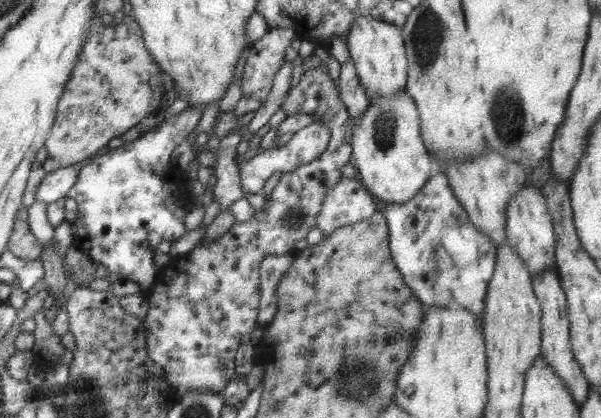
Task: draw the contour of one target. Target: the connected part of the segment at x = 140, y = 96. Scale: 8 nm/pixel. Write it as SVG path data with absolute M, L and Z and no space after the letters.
M101 16L89 21L89 36L74 63L65 87L66 96L61 96L62 108L58 108L58 124L53 124L54 132L49 132L50 140L46 140L48 158L42 167L47 173L77 164L95 155L112 139L140 124L146 116L155 113L161 106L166 79L159 64L146 51L139 26L130 16L125 16L123 23L117 25L114 22L111 25L104 24Z

